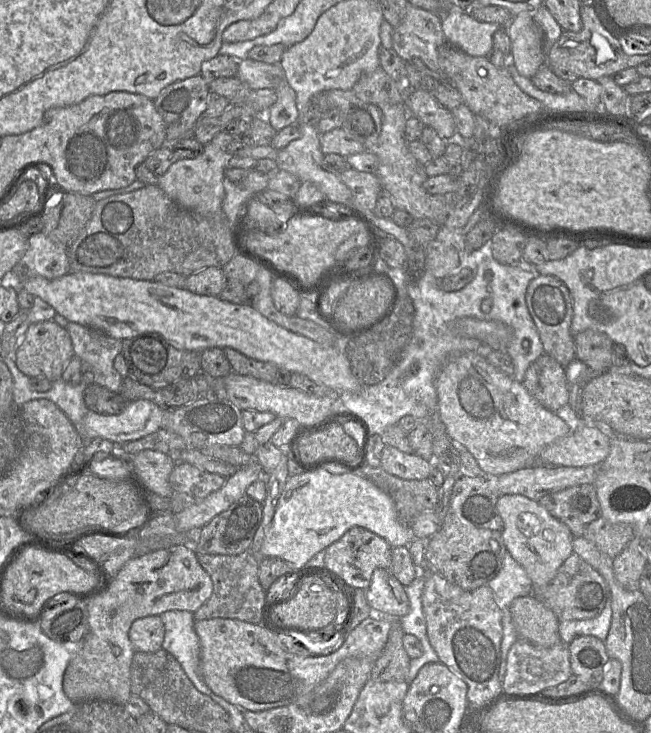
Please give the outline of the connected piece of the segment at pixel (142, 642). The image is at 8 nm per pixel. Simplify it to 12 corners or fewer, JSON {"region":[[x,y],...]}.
{"region":[[159,615],[136,619],[129,630],[135,652],[162,649]]}

